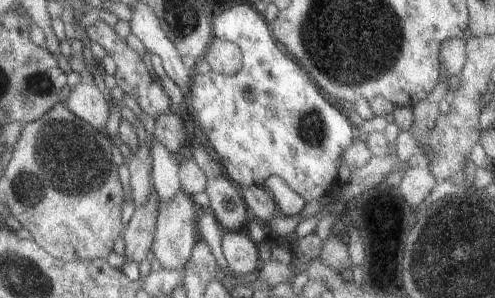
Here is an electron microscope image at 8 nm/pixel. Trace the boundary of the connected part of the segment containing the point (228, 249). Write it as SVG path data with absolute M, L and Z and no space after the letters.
M242 230L224 234L222 252L229 268L236 275L256 272L260 268L261 259L258 254L258 244Z

